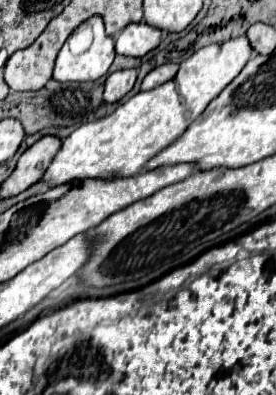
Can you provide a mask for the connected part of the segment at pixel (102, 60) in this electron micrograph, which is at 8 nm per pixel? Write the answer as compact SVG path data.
M101 17L87 19L85 23L81 23L81 27L77 27L69 35L65 45L61 47L57 61L55 61L55 67L53 67L53 79L59 83L65 83L65 81L77 81L77 83L97 81L99 77L103 77L109 71L109 67L113 63L113 57L115 57L113 43L115 43L115 39L105 35L105 27L101 23Z

